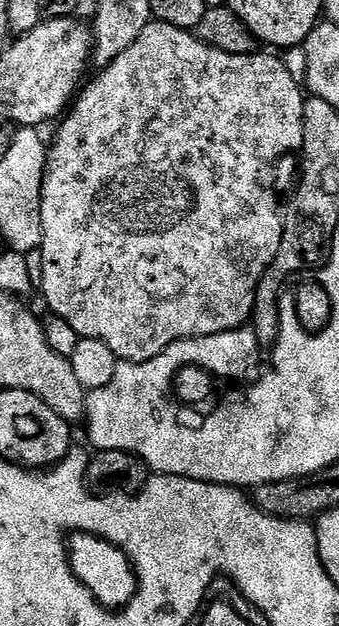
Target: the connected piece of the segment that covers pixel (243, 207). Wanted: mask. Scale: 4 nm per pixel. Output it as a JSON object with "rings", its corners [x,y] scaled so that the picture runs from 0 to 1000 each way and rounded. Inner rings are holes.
{"rings":[[[457,34],[440,37],[431,46],[419,46],[407,65],[395,65],[395,72],[383,72],[383,78],[372,78],[372,85],[348,85],[348,91],[336,99],[322,107],[304,109],[292,118],[295,121],[260,141],[251,137],[221,153],[206,176],[186,185],[183,195],[174,198],[180,203],[165,209],[165,224],[156,225],[153,222],[142,235],[142,260],[133,264],[133,280],[121,302],[124,385],[112,399],[112,411],[118,411],[118,427],[112,420],[112,458],[115,463],[118,458],[130,463],[130,478],[142,482],[139,495],[156,503],[183,506],[183,513],[206,513],[218,532],[230,532],[239,542],[313,545],[313,551],[324,551],[324,558],[336,558],[345,573],[369,580],[428,580],[442,577],[454,570],[466,570],[466,564],[478,564],[501,551],[513,551],[540,542],[619,538],[643,532],[711,527],[740,511],[749,481],[761,468],[761,455],[773,449],[785,430],[808,417],[808,411],[820,411],[820,391],[832,391],[838,345],[832,342],[832,318],[826,324],[823,315],[814,313],[814,259],[835,248],[855,246],[858,241],[882,243],[897,233],[897,168],[903,152],[891,144],[891,133],[855,120],[835,93],[814,89],[811,94],[808,89],[776,88],[776,85],[749,88],[667,85],[655,78],[608,72],[596,64],[578,61],[563,50],[540,50],[513,40],[490,40]]]}

